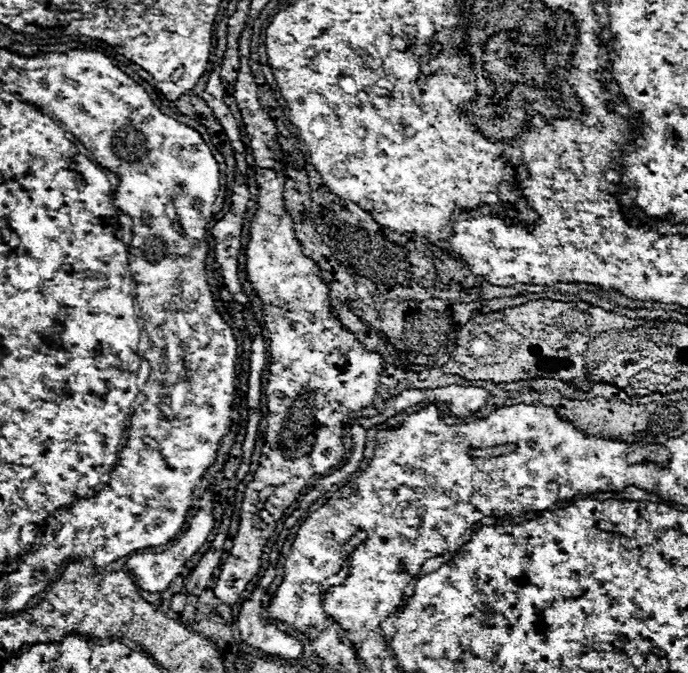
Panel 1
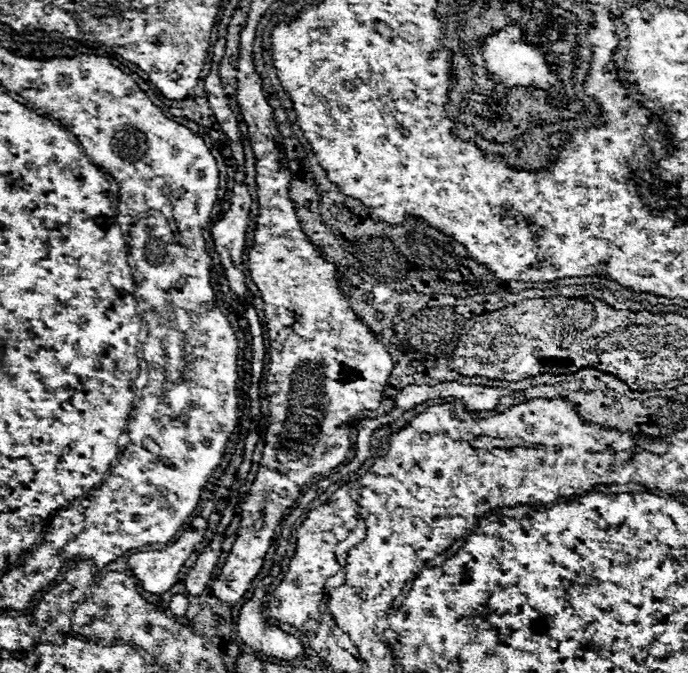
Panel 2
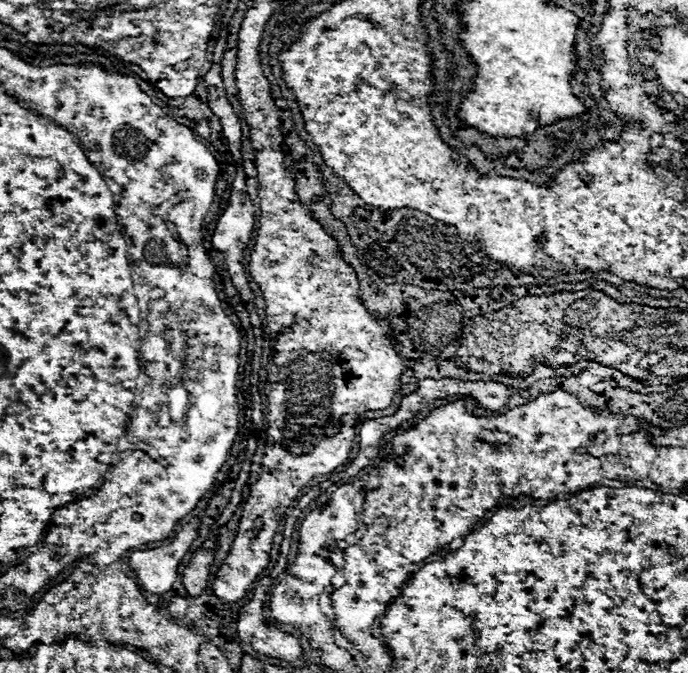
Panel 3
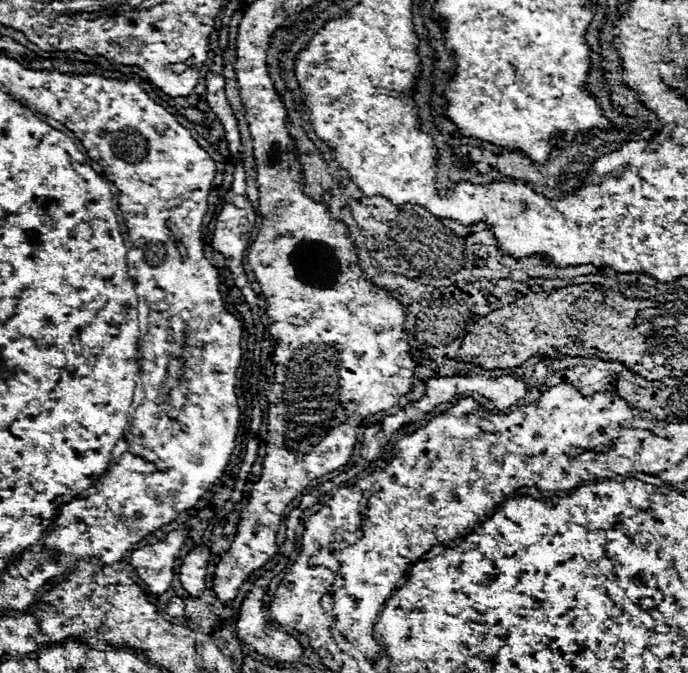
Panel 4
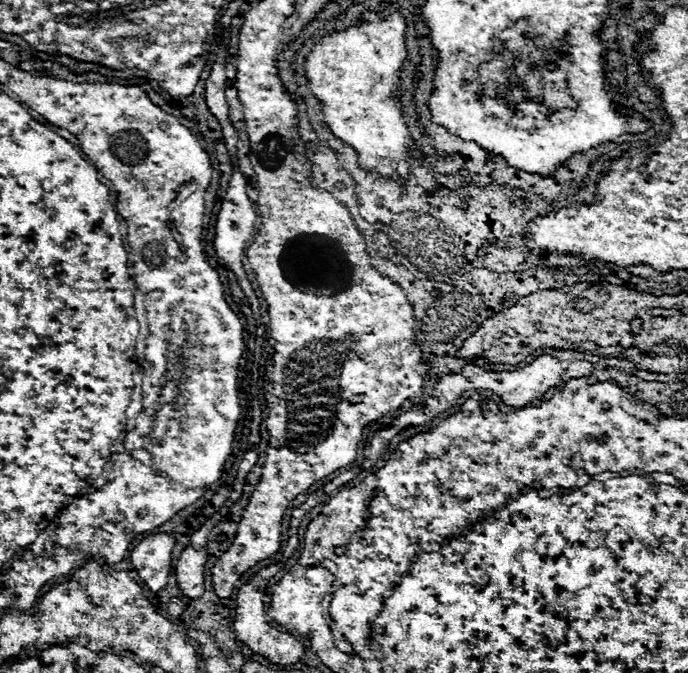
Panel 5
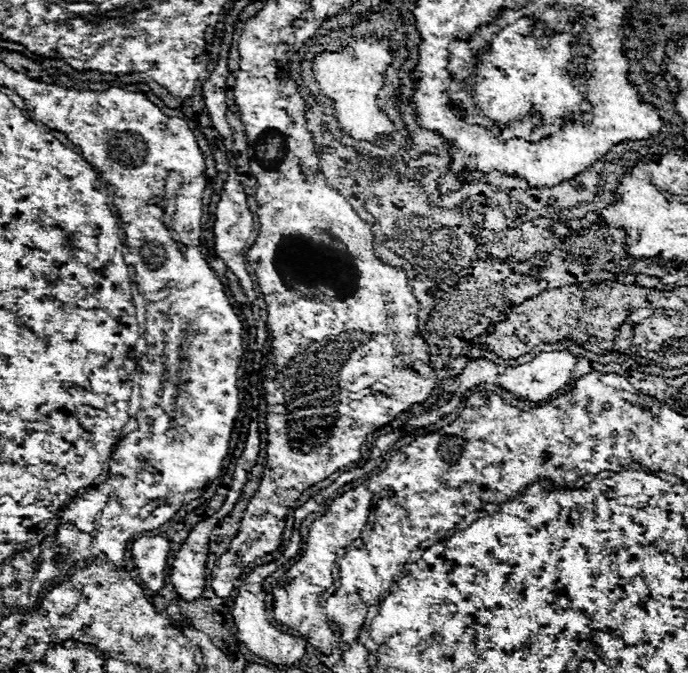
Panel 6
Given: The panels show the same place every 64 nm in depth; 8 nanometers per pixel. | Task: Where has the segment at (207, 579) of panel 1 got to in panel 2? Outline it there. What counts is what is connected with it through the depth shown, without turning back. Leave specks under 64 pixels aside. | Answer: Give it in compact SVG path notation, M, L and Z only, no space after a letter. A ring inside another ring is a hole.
M204 550L200 554L200 558L196 560L194 568L188 570L184 586L190 596L198 596L206 590L208 582L212 580L212 572L216 568L216 562L218 562L218 554L220 554L220 550Z

